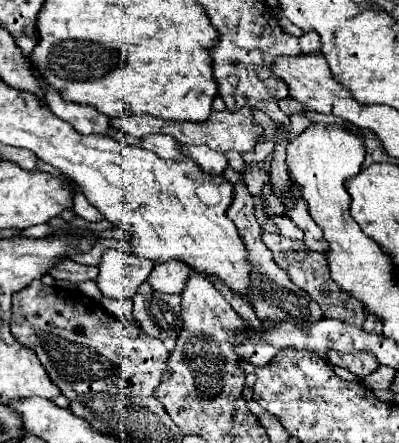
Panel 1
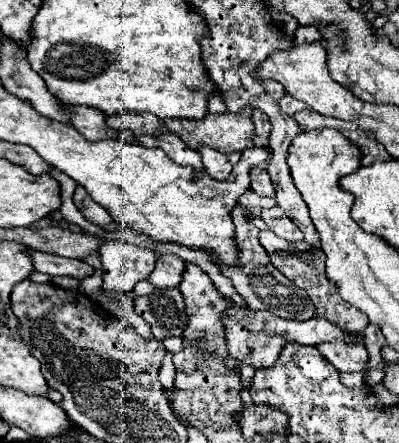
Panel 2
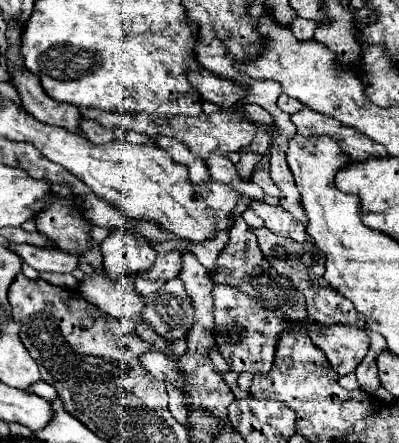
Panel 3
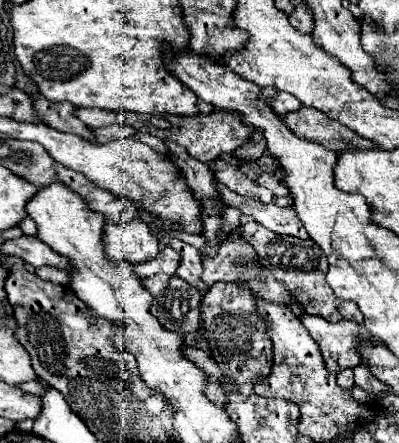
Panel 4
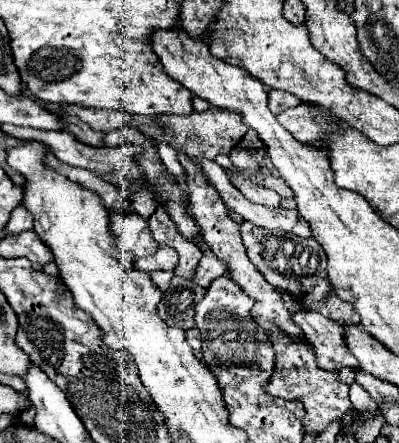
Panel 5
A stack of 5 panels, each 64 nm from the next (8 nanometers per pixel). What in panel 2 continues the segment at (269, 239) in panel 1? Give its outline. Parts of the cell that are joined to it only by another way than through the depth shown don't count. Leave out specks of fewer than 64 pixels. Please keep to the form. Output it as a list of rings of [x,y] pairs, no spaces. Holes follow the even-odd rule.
[[[260,230],[259,241],[261,245],[266,249],[269,257],[270,250],[272,250],[272,248],[278,248],[278,246],[282,246],[282,242],[288,242],[287,240],[276,236],[270,230]]]

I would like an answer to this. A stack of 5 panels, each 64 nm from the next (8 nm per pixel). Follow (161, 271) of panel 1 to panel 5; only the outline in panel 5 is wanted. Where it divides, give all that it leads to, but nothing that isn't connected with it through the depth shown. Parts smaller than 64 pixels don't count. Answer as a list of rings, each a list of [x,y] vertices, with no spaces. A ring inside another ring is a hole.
[[[158,246],[156,254],[138,258],[134,262],[134,268],[140,272],[154,272],[154,270],[174,270],[176,264],[178,264],[176,250],[170,246]]]

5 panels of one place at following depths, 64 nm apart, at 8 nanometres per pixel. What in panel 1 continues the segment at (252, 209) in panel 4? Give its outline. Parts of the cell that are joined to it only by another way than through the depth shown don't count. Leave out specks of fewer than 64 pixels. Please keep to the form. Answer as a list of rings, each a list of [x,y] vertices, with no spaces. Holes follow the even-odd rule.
[[[268,216],[268,222],[272,222],[278,228],[280,236],[302,240],[302,230],[288,216]]]

